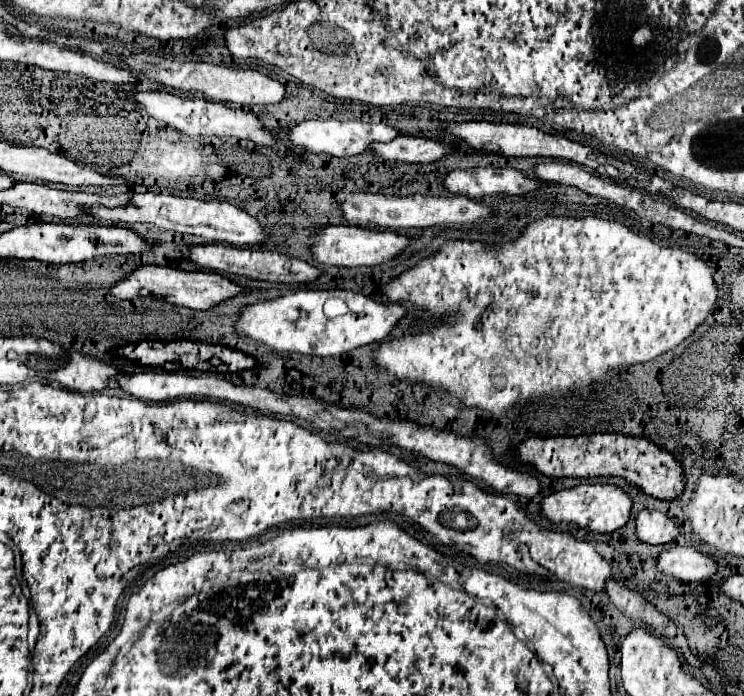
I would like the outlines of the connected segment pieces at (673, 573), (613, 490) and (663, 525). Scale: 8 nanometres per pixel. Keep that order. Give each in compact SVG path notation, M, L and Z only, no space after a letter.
M672 547L658 555L656 567L660 573L680 581L704 581L716 573L716 563L694 547Z
M578 485L574 489L562 489L550 493L540 503L540 513L554 525L572 523L582 529L590 529L596 533L612 533L626 525L630 515L632 499L614 485Z
M642 509L636 515L636 537L642 543L662 545L674 541L676 535L678 535L678 527L672 523L672 519L668 519L660 511Z

